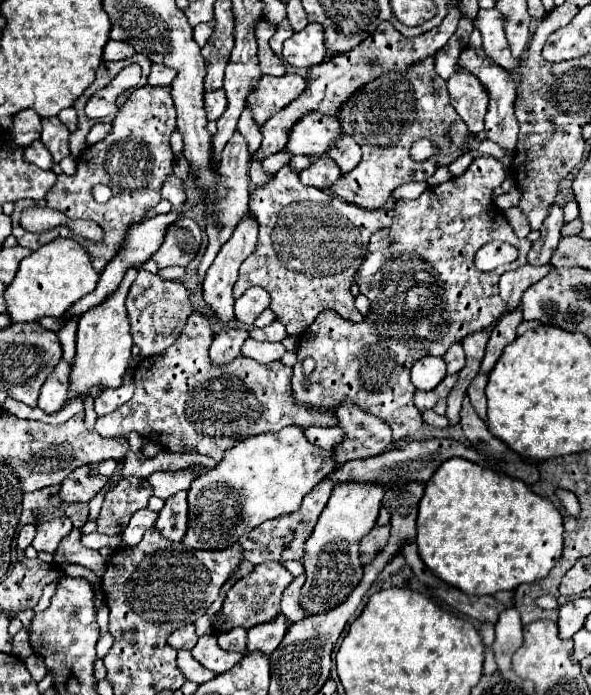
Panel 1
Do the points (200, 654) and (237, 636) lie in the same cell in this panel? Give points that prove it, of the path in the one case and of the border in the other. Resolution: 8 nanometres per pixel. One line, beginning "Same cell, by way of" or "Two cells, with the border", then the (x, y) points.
Two cells, with the border (216, 632), (218, 645), (222, 649), (231, 652), (245, 653)

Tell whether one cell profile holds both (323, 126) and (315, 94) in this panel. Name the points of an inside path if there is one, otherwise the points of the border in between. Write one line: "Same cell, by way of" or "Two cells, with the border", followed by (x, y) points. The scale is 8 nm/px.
Two cells, with the border (286, 150), (291, 126), (296, 125), (308, 113), (320, 112), (326, 117), (337, 118)

